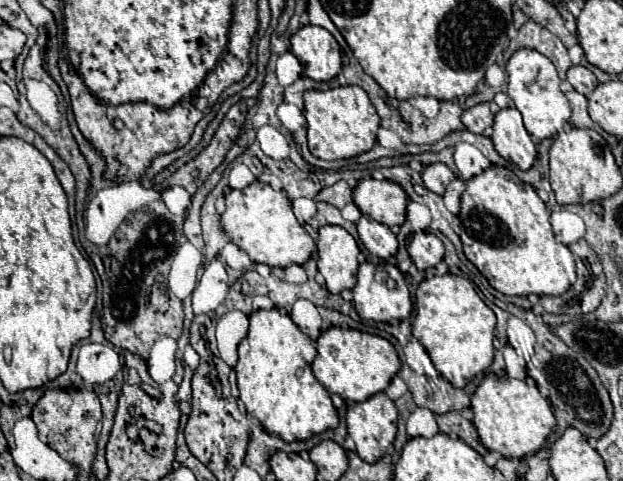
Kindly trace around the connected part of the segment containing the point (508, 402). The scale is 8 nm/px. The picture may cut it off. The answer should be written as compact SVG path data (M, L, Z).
M488 374L476 388L470 404L474 412L474 426L480 436L480 442L506 458L522 458L540 450L556 428L556 420L548 400L538 392L536 382L514 380L508 376Z

